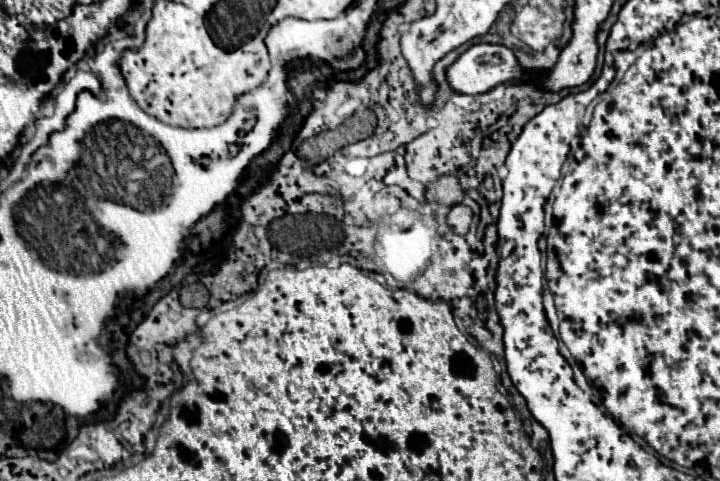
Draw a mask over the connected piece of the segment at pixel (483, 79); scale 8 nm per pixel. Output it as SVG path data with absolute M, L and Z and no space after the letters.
M476 43L472 45L466 53L462 53L448 69L446 69L446 79L448 85L458 91L458 93L466 93L466 95L482 95L490 89L494 89L500 83L506 81L516 81L522 83L528 77L524 77L524 73L514 65L514 52L508 49L506 45L494 45L494 43Z

